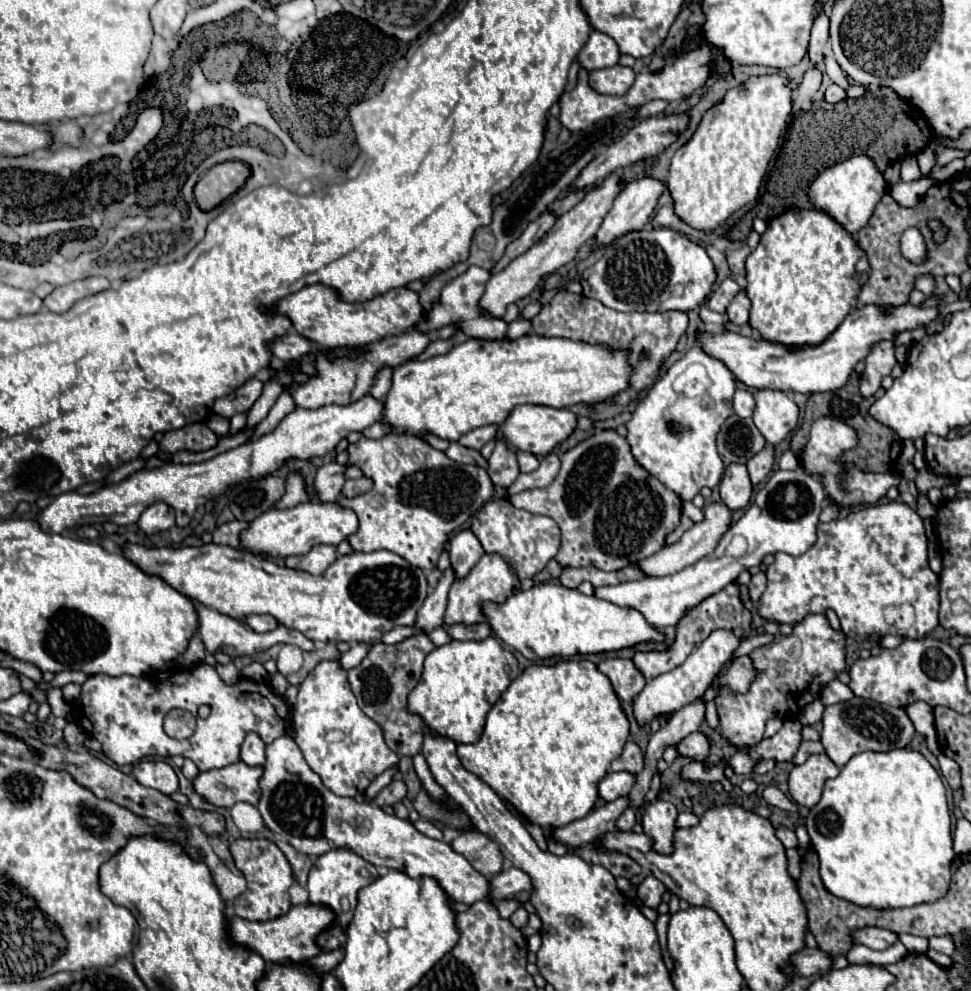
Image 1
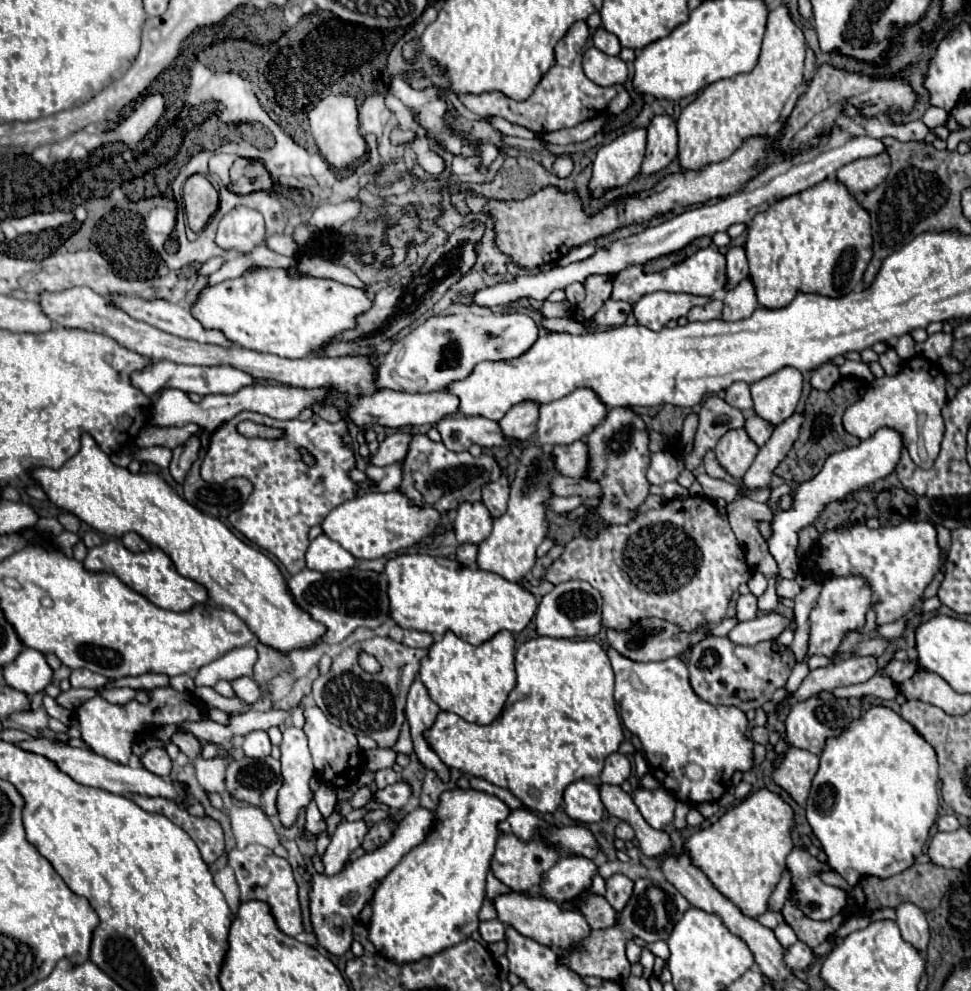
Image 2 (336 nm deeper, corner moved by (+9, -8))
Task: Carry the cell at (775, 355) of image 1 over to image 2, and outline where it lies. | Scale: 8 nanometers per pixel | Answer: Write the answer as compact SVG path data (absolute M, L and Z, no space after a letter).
M825 363L825 365L821 365L817 371L813 371L811 385L813 385L813 389L829 391L829 387L833 387L839 379L841 379L839 367L837 367L835 363Z

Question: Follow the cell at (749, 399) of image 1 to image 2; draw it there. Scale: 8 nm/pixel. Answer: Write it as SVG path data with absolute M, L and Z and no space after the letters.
M733 383L727 391L725 391L725 401L733 407L737 407L739 411L751 411L753 409L753 399L751 399L751 393L749 393L749 385L747 383Z

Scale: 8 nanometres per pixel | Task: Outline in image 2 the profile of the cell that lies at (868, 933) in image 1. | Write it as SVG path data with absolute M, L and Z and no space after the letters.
M797 941L795 945L787 947L785 953L783 953L783 963L791 969L791 971L799 971L799 969L805 969L809 963L815 961L815 955L809 947L805 947L805 943Z

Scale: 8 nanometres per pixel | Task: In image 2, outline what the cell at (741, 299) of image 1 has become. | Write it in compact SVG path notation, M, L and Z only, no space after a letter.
M731 247L725 257L727 257L727 289L729 289L733 287L733 283L739 283L741 279L745 279L745 275L749 275L749 265L743 247Z

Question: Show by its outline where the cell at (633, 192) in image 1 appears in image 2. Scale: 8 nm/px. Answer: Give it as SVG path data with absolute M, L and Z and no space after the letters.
M657 115L647 127L647 153L641 173L651 175L667 167L677 157L677 127L669 115Z

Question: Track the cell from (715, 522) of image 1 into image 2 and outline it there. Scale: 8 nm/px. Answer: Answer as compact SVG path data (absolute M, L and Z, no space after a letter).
M793 413L791 417L787 417L783 423L779 423L775 427L771 439L761 447L753 465L745 473L745 477L743 477L745 487L749 487L749 489L769 487L773 469L787 455L787 451L793 447L795 439L799 435L799 427L803 425L803 419L805 419L803 413Z

